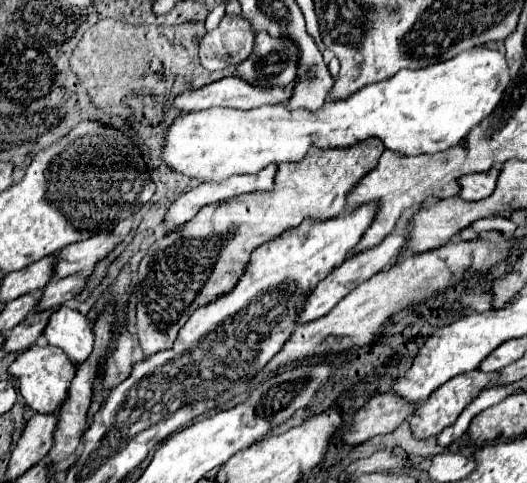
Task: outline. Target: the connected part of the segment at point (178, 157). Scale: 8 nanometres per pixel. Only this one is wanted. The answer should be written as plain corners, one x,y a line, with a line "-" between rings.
479,45
479,47
473,47
473,49
467,49
467,51
463,51
463,53
459,53
455,59
449,59
449,61
443,61
443,63
435,63
435,65
429,65
429,67
425,67
425,69
401,69
397,75
393,75
391,79
387,79
387,81
381,81
381,83
373,83
373,85
367,85
367,87
363,87
361,91
357,91
355,95
351,95
351,97
347,97
345,101
332,101
329,99
329,95
327,95
327,99
325,103
323,103
323,107
321,109
317,109
315,113
313,111
307,111
307,109
295,109
295,111
289,111
283,103
281,105
263,105
263,107
255,107
255,109
247,109
247,111
241,111
241,109
223,109
223,107
213,107
213,109
205,109
205,111
191,111
191,113
181,113
167,129
165,129
165,133
163,133
163,149
161,149
161,159
163,159
163,163
173,171
173,173
181,173
181,175
187,175
187,177
191,177
191,179
199,179
199,181
215,181
215,183
219,183
219,181
225,181
225,179
229,179
229,177
233,177
233,175
243,175
243,173
259,173
261,169
265,169
267,165
271,165
271,163
287,163
287,161
299,161
299,159
303,159
305,157
305,153
307,153
307,149
309,149
309,145
317,145
317,147
347,147
347,145
355,145
357,141
363,141
363,139
367,139
367,137
379,137
383,143
385,143
385,147
387,149
393,149
393,151
399,151
399,153
403,153
403,155
421,155
421,153
437,153
437,151
445,151
445,149
449,149
449,147
455,147
457,143
461,143
463,139
465,139
465,135
469,135
469,131
475,127
475,125
479,125
483,119
487,119
495,109
497,109
497,103
501,103
501,99
503,99
503,93
505,93
505,89
507,89
507,85
509,85
509,65
507,65
507,59
505,59
505,51
503,49
491,49
491,47
485,47
485,45

